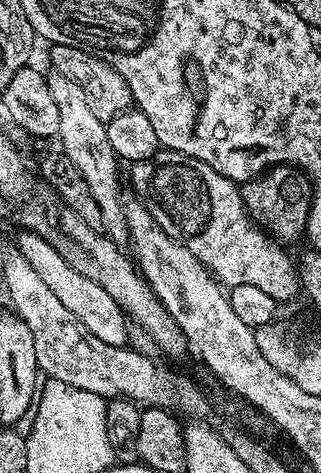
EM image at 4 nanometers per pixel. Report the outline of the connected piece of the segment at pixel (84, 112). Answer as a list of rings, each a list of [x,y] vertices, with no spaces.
[[[50,72],[47,77],[51,87],[51,96],[55,99],[59,111],[59,131],[57,137],[61,145],[60,152],[64,153],[75,167],[79,167],[79,175],[87,182],[87,188],[95,203],[99,203],[101,229],[104,236],[110,237],[119,246],[124,246],[129,239],[129,228],[125,222],[125,205],[121,201],[121,181],[117,178],[119,158],[111,151],[111,143],[107,140],[105,122],[95,119],[91,111],[91,103],[87,103],[87,95],[83,95],[83,87],[79,83],[71,83],[63,75]]]

